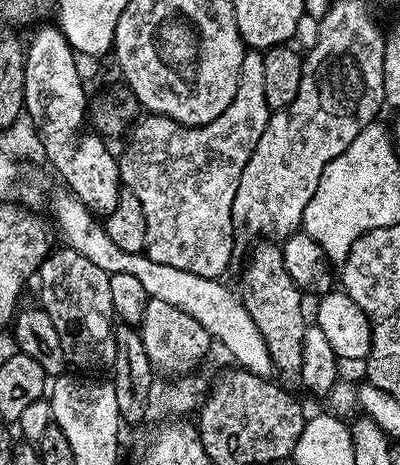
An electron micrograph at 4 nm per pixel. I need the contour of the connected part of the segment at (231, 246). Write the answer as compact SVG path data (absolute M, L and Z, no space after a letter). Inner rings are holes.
M244 51L237 94L233 102L200 128L185 128L176 120L155 113L135 128L125 150L120 151L120 183L140 199L145 215L144 253L151 261L177 266L198 276L222 277L235 252L233 198L241 174L265 134L272 108L265 102L263 52Z

